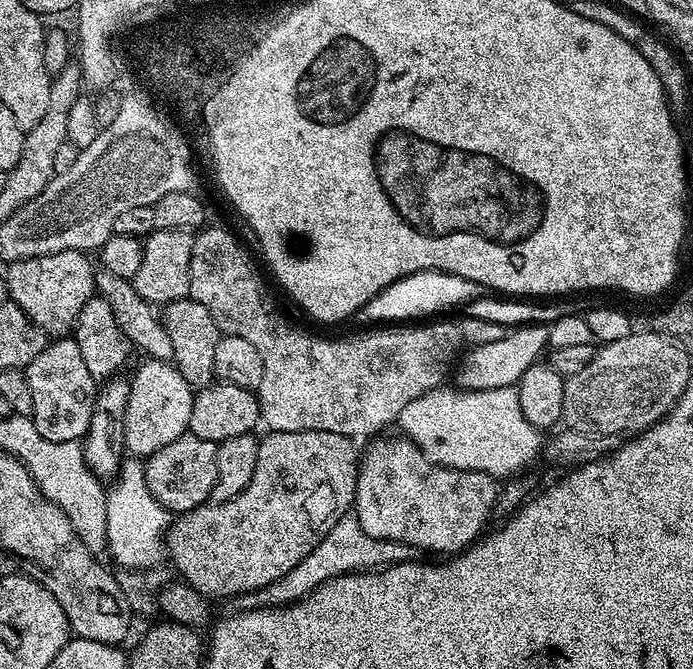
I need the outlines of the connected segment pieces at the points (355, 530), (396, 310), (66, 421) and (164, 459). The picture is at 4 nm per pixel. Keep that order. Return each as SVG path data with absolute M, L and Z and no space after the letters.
M349 514L336 523L334 530L330 530L330 534L326 534L326 538L322 538L322 542L318 542L318 546L314 546L314 550L310 550L310 554L306 554L306 558L302 558L302 562L298 562L294 570L290 570L290 574L286 574L269 588L263 589L262 596L268 599L265 601L273 605L284 606L289 602L303 600L318 585L332 580L335 576L342 576L345 572L368 570L373 566L404 562L409 559L408 555L410 555L410 549L407 544L395 544L393 540L370 538L370 534L362 530L356 515Z
M418 271L412 275L396 279L390 286L384 287L378 295L357 312L357 321L365 324L380 324L383 322L414 322L424 320L442 310L452 308L460 303L476 300L489 295L490 290L472 279L462 278L452 272Z
M75 338L53 339L44 347L42 354L23 369L23 373L34 397L31 418L37 424L38 432L52 442L83 441L94 414L98 380L90 374Z
M191 434L179 436L174 442L162 446L153 456L143 461L144 477L150 494L170 514L189 512L209 503L216 485L217 441L203 440Z

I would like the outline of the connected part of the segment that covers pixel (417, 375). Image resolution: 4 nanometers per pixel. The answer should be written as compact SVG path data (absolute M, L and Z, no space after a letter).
M207 228L197 231L192 241L190 296L210 310L210 318L214 318L223 335L246 338L246 342L250 342L250 346L262 354L262 382L258 399L260 419L265 429L273 432L318 430L353 438L372 438L381 433L378 431L387 424L395 425L400 419L400 411L410 406L414 398L445 383L444 375L449 375L462 348L460 330L455 323L416 322L411 326L372 326L367 329L369 332L356 332L353 336L340 336L337 340L315 336L291 324L268 301L264 293L264 280L251 254L226 229Z

